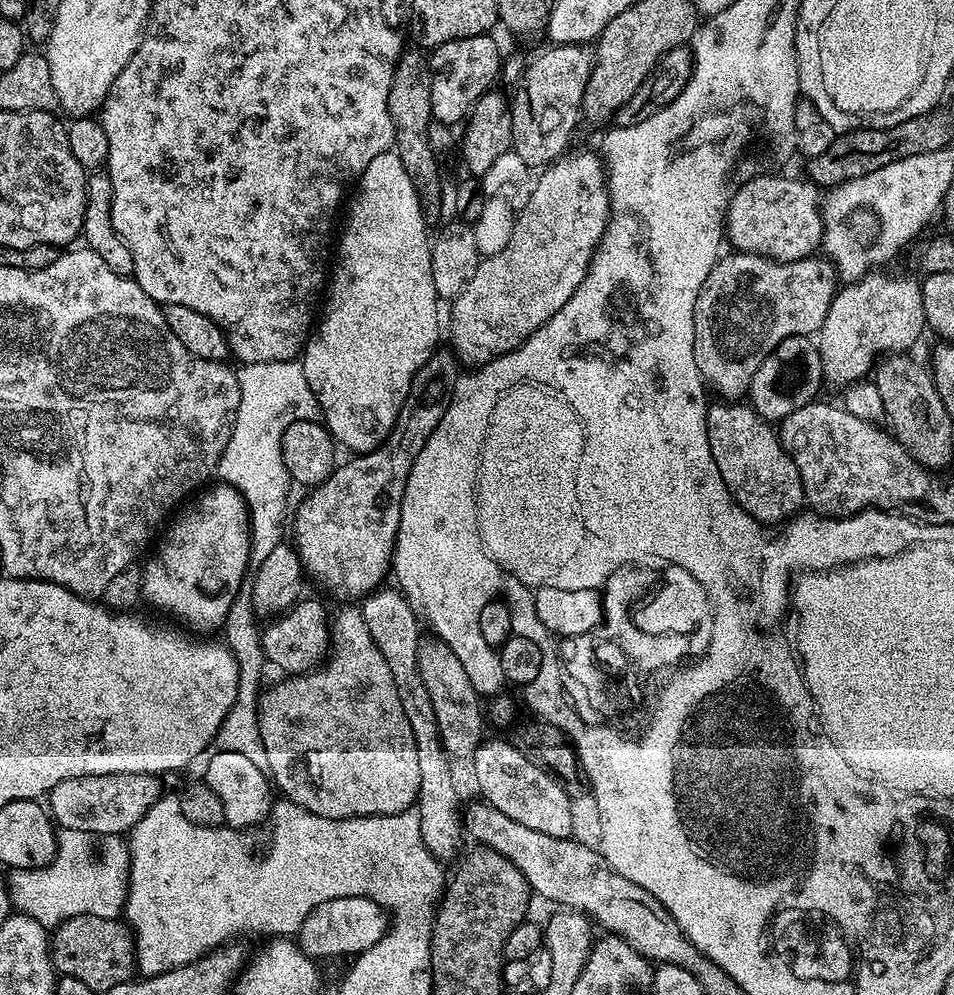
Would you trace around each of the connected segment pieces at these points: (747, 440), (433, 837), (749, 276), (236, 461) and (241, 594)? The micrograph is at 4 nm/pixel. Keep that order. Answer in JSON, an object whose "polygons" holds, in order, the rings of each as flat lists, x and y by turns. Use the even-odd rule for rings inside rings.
{"polygons":[[[724,402,707,409,708,413,708,445,714,462,718,462,718,474,722,474,722,482,736,499,736,504,753,516,758,523,765,526,780,526,792,519,805,507,804,483,800,477,800,467,792,459,791,452,784,447,780,433,768,420,760,415,751,403]],[[381,586,375,592,368,593,363,597,362,611,366,630,370,630,370,638,374,638,374,646,378,646,378,650,382,650,382,658,386,658,386,666,390,666,394,686,398,686,398,698,402,702,402,710,406,710,406,722,410,722,412,742,418,762,418,778,420,779,418,819,424,845,428,847,433,856,445,858,444,856,452,856,456,851,458,851,457,853,461,851,462,816,459,809,456,810,456,784,452,781,453,761,445,751,440,739,434,705,430,700,430,695,427,694,425,683,422,682,422,674,419,673,419,648,422,643,421,621,418,619,416,609,408,603,403,592,395,587,392,588]],[[741,251,732,255,736,256,717,260,698,294,694,362,701,380,721,388,725,397,740,398,747,393,758,366,783,340,819,333,838,291,838,273,824,258,769,260]],[[296,360,245,364,236,372,236,381,240,405,228,445,220,455,216,474,244,499,249,518,248,560,249,565,255,568,283,543,286,536,286,498,292,490,292,483,281,454,282,434,286,426,294,422,317,419,320,407,306,382,303,363]],[[243,583,235,596,234,602,230,604,230,610,222,625,224,631,224,642,235,654,239,666,238,694,234,706,228,711,227,717,223,720,222,726,216,732,213,740,215,749,220,752,240,753,249,758,255,765,265,767,265,748,262,746,260,727,257,724,259,712,259,693,262,688,260,680,266,669,264,651,262,650,258,624,256,628,256,616,251,604,251,585]]]}

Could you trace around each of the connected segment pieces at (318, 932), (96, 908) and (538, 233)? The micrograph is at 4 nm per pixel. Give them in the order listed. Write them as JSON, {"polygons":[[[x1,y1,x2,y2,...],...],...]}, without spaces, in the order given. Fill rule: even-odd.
{"polygons":[[[365,896,334,898,318,905,306,918,298,933,298,943,308,956,348,956,355,958,370,950,385,936,390,927,390,916,385,909]],[[59,829,56,853,46,868,15,869,8,882,13,907,33,916,44,928,54,930,62,921,72,917,92,916,103,920,117,919,128,899,128,848,119,837,105,841,104,855,97,858,95,837,88,832]],[[592,152,565,154,547,165,535,177,532,193,524,208,515,217,513,233,501,253,481,259,474,278,451,301,452,345,451,351,461,365,489,364,507,352,514,352,533,332,545,324,580,287,592,267,592,256,600,247,600,240,608,228,610,205,606,183,606,164]]]}

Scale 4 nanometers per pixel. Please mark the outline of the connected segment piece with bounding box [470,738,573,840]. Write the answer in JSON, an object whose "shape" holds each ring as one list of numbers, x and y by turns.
{"shape":[[485,739,470,757,472,772,476,775,476,784,480,787,483,799,494,806,506,818,514,818,538,834,550,834,550,838,569,839,572,832,572,804,568,791,550,774,546,774,526,754,522,754,512,745,511,739]]}

